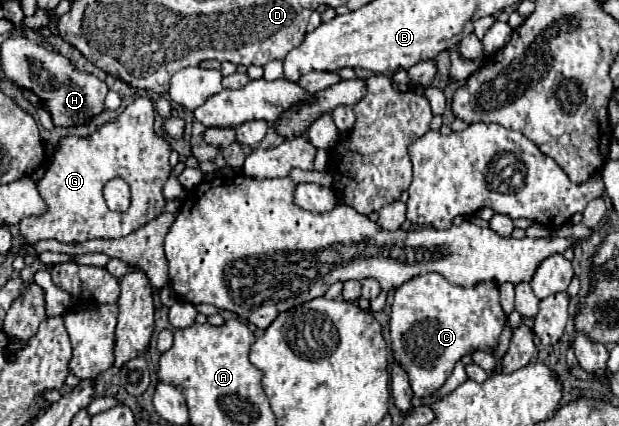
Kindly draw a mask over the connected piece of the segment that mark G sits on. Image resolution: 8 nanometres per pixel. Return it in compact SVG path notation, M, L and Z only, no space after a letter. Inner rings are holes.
M137 98L113 122L107 122L99 130L95 130L95 134L85 138L79 136L63 138L53 154L53 162L45 168L43 176L37 180L37 190L47 206L45 214L29 216L19 222L19 232L25 238L25 242L37 244L39 240L53 238L63 244L71 244L71 242L85 242L95 238L121 238L127 236L129 232L135 232L139 226L147 224L149 220L157 218L165 208L165 198L161 190L171 172L169 166L171 146L161 136L155 134L153 116L155 116L153 102L149 98ZM111 178L123 178L131 186L131 208L125 212L111 212L105 204L103 186Z

